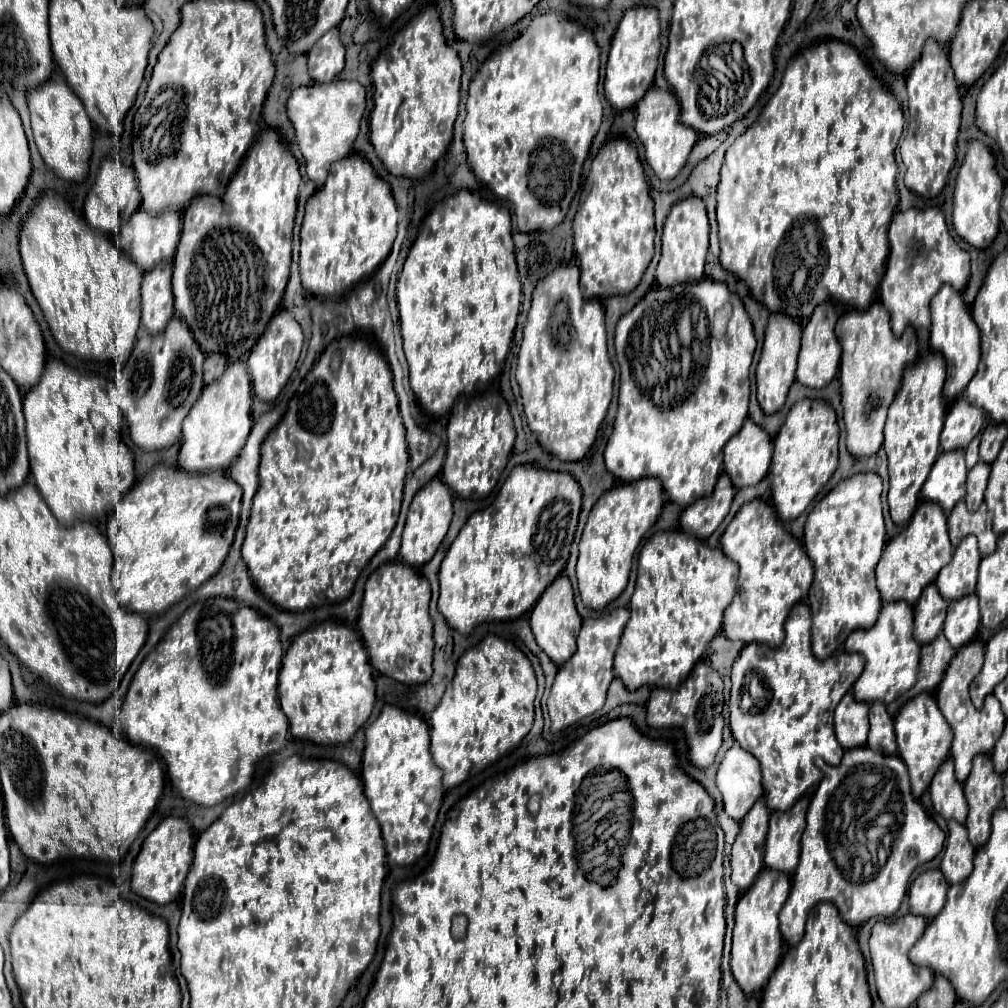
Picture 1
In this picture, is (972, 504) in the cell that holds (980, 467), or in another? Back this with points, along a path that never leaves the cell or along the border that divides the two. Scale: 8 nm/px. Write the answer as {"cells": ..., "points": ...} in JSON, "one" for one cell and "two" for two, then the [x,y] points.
{"cells":"one","points":[[976,492]]}

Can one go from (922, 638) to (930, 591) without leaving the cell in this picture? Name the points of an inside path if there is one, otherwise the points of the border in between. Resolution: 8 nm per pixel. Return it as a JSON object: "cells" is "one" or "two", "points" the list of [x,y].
{"cells":"one","points":[[920,626],[928,608]]}

